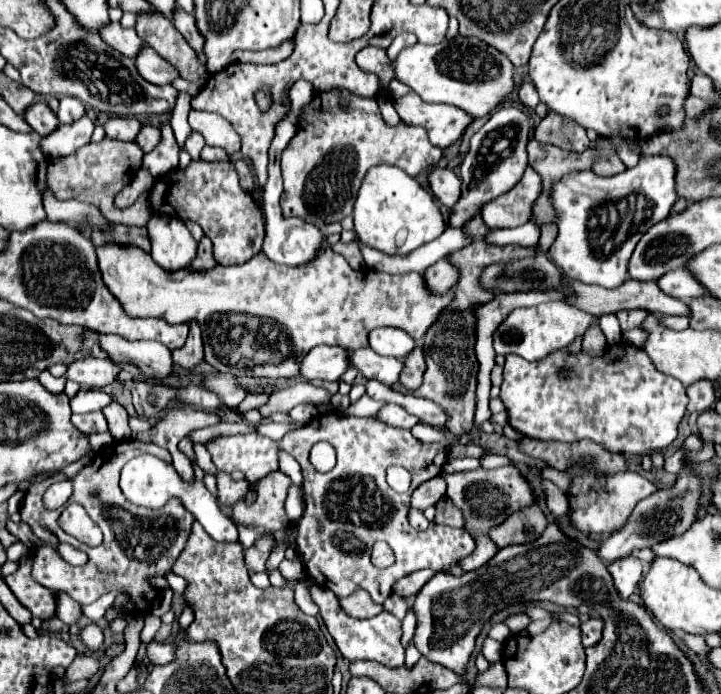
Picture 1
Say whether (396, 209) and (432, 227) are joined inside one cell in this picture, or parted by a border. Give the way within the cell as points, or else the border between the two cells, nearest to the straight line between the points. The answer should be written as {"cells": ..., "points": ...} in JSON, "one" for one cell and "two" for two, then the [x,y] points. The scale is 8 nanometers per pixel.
{"cells":"one","points":[[421,223]]}

